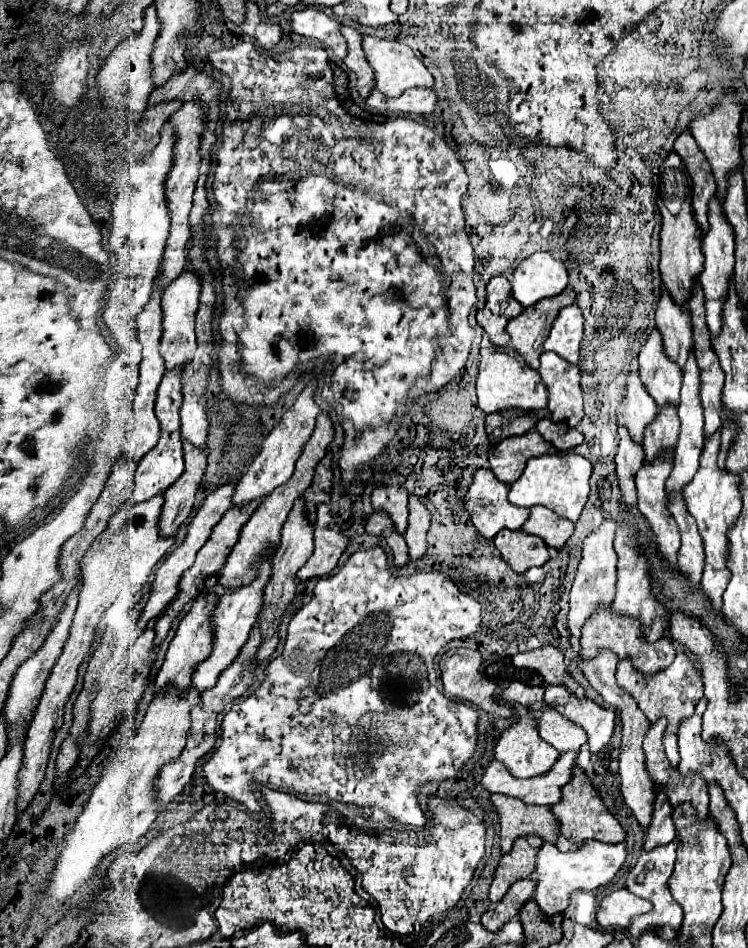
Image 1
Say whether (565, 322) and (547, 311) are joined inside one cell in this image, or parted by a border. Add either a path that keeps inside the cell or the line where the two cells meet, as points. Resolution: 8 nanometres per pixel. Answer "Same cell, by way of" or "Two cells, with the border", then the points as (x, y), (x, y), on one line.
Two cells, with the border (544, 351), (543, 344), (549, 337), (549, 332), (555, 318), (557, 318), (557, 314), (565, 306), (576, 303)

